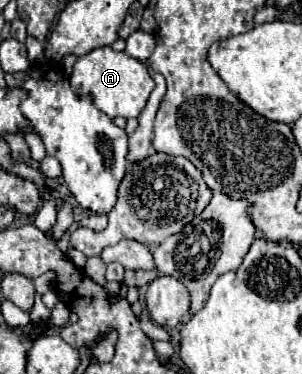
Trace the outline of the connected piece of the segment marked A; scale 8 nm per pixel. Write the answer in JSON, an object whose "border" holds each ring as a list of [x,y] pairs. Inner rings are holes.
{"border":[[[100,47],[100,49],[94,49],[94,51],[78,57],[72,77],[70,77],[70,85],[72,85],[72,91],[76,91],[76,95],[92,93],[94,105],[108,117],[132,119],[142,113],[142,109],[148,101],[148,95],[152,93],[154,81],[142,61],[132,59],[124,51],[116,53],[116,51],[112,51],[112,47]]]}

